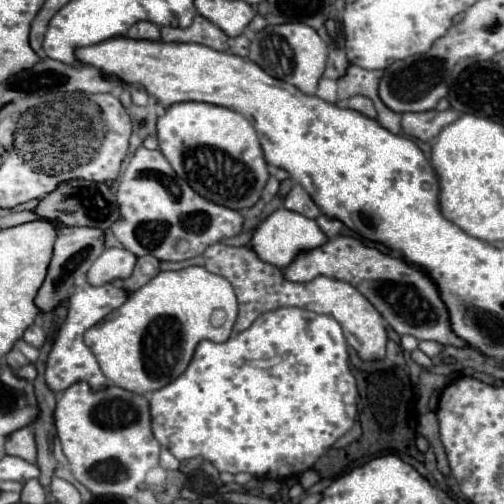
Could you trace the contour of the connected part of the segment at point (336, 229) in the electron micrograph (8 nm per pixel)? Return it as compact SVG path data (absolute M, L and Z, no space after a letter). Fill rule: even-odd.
M318 216L316 218L316 222L318 222L318 226L320 226L320 230L328 236L328 238L336 238L340 232L342 232L342 222L338 222L338 220L334 220L334 218L328 218L328 216Z

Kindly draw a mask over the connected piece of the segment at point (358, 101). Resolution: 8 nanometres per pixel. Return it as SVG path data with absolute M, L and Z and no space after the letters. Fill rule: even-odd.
M354 96L354 98L348 98L348 100L338 102L338 104L340 104L340 106L344 106L344 108L358 110L358 112L362 112L362 114L370 116L370 118L376 118L374 104L372 104L372 102L370 102L370 98L366 98L366 96Z

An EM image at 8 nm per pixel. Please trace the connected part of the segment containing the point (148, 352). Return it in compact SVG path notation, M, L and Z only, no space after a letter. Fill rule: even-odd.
M188 266L176 272L160 272L150 282L146 282L140 290L130 294L130 298L116 310L112 310L102 322L84 332L86 346L94 352L100 370L108 378L110 384L122 386L134 394L146 394L160 390L170 380L178 378L190 364L196 344L202 340L226 342L230 338L232 326L236 322L238 304L230 282L218 274L208 272L202 266Z

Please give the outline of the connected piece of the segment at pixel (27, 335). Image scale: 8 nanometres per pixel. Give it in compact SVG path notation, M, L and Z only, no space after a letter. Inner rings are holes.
M34 324L34 326L30 326L30 328L24 332L24 340L26 340L28 344L32 344L34 348L40 348L40 346L44 344L44 340L46 340L46 330L44 330L42 326Z

